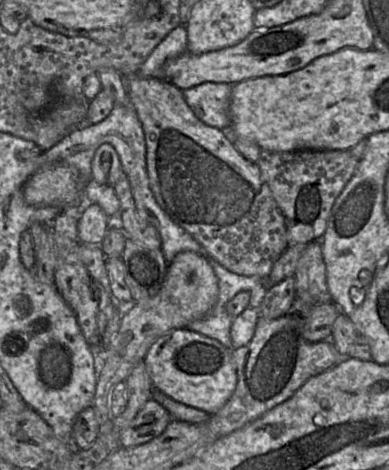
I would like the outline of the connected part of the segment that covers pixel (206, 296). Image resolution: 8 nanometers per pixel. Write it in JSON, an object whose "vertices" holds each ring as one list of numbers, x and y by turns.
{"vertices":[[180,252,168,263,160,292,151,299,136,302,121,316,117,333,104,348,104,361,92,402,99,423,99,434,109,435,112,430,114,417,110,413,110,398,114,387,125,382,157,339,175,329,187,328,190,323,207,315,216,304,218,294,218,279,210,263,194,252]]}

